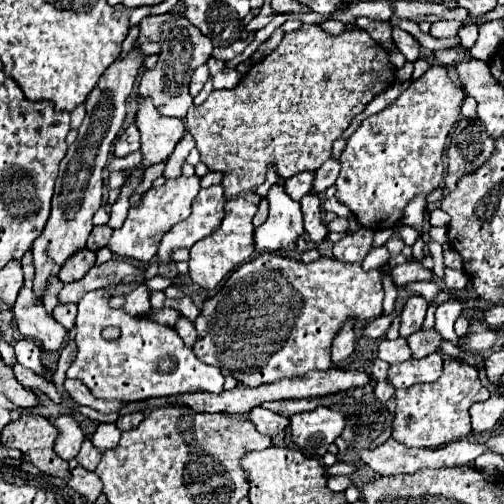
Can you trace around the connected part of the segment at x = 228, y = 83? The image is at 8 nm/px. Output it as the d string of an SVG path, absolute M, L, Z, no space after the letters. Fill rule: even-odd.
M208 60L208 68L212 70L214 90L232 90L242 78L242 74L238 74L234 68L228 68L222 60Z

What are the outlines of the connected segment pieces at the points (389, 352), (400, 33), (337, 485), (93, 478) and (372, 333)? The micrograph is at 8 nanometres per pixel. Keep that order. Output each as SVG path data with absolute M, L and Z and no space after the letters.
M396 338L396 340L382 340L382 344L378 346L378 358L388 364L396 364L396 362L404 362L412 356L410 356L410 348L408 348L406 340Z
M394 28L392 36L394 36L394 44L396 44L396 48L406 56L408 62L414 64L414 62L420 58L418 42L416 42L408 32L404 32L404 30L400 30L400 28Z
M336 476L336 478L328 478L327 485L333 492L344 492L348 486L352 484L352 480L348 476Z
M82 466L72 470L72 476L68 478L68 484L82 496L88 498L88 502L96 502L96 498L102 494L102 482L94 472L84 470Z
M392 314L392 316L380 316L380 318L372 320L362 332L364 332L364 336L368 336L368 338L382 338L382 336L386 336L392 320L394 320L394 314Z

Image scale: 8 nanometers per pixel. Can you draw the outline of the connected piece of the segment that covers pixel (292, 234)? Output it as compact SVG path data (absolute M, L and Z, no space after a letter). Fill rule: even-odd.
M274 184L266 196L266 200L270 202L270 216L268 220L256 228L254 240L256 240L256 252L262 250L284 250L284 252L292 252L296 250L296 242L298 238L304 234L302 228L302 212L300 212L300 202L292 200L286 192L284 186Z

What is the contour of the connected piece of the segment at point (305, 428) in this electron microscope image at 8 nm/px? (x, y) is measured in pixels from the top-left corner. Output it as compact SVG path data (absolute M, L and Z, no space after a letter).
M324 406L290 418L292 442L308 458L322 458L328 452L328 446L342 434L344 426L344 414Z

